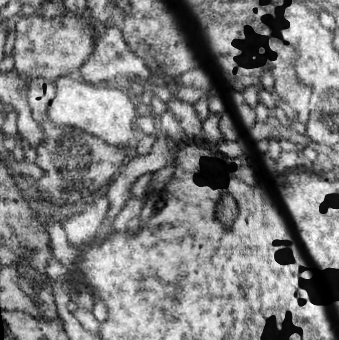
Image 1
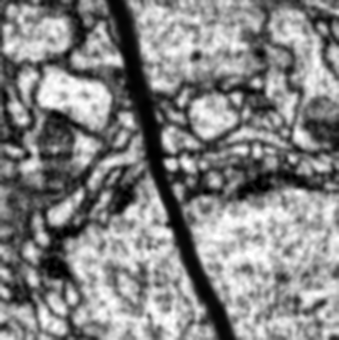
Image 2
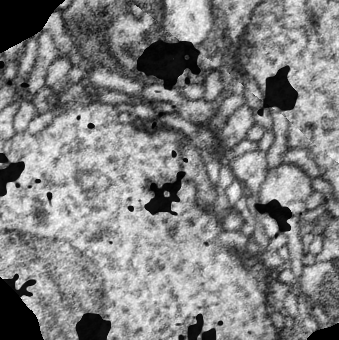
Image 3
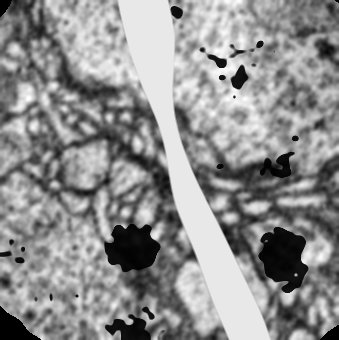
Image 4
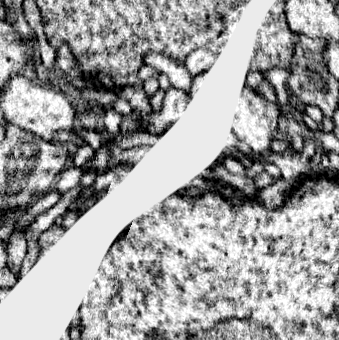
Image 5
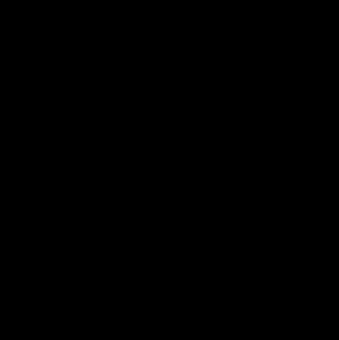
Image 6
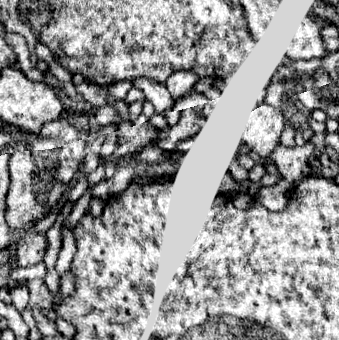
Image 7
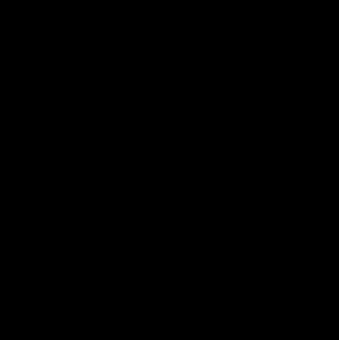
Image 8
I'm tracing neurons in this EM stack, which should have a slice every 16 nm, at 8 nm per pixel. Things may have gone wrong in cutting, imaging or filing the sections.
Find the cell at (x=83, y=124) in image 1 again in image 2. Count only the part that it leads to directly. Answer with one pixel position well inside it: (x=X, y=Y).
(x=84, y=99)

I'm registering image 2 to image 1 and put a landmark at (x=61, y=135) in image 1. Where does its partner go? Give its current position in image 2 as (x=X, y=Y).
(x=46, y=119)

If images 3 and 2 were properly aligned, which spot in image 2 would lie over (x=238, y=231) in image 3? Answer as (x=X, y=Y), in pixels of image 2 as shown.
(x=226, y=180)

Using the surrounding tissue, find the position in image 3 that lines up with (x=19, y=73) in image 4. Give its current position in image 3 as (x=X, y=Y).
(x=313, y=301)

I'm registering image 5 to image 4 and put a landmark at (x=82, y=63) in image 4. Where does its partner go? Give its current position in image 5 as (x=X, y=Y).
(x=327, y=198)

